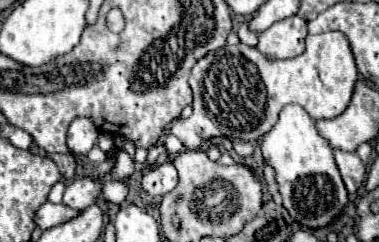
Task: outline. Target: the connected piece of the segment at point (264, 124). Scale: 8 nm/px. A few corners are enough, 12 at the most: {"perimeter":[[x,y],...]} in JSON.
{"perimeter":[[341,31],[269,61],[225,45],[189,79],[193,115],[169,133],[185,149],[253,143],[281,107],[313,119],[347,109],[359,71]]}

